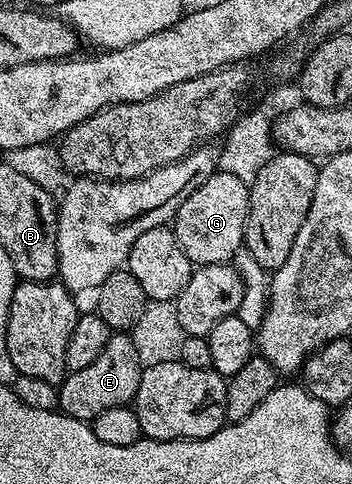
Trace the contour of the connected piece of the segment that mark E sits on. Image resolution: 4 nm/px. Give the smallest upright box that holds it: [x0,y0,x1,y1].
[58,335,143,422]

